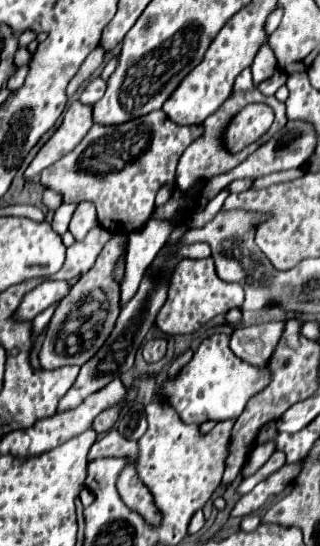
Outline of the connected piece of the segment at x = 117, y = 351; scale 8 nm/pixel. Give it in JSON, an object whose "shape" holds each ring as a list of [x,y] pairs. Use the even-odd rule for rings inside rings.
{"shape":[[[195,243],[195,245],[189,245],[189,247],[183,247],[179,249],[177,253],[177,259],[171,261],[167,265],[167,279],[165,281],[157,281],[157,279],[151,279],[151,277],[145,277],[139,285],[139,291],[135,293],[135,297],[121,309],[121,315],[115,323],[115,329],[113,333],[107,337],[105,345],[81,367],[73,387],[65,393],[65,397],[61,397],[59,401],[59,407],[57,407],[57,413],[63,413],[67,409],[73,409],[77,405],[83,403],[85,397],[89,397],[91,393],[103,389],[107,383],[111,383],[113,379],[117,379],[121,373],[125,373],[127,369],[133,367],[133,361],[135,361],[135,353],[139,349],[139,345],[143,343],[143,339],[147,337],[149,329],[153,327],[153,321],[155,321],[155,315],[159,313],[159,309],[163,307],[165,303],[165,297],[167,297],[167,283],[169,283],[169,275],[175,267],[175,263],[183,257],[191,257],[191,259],[203,259],[203,257],[211,257],[211,247],[209,243]]]}

